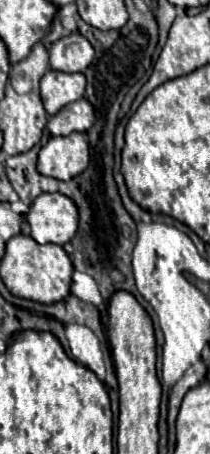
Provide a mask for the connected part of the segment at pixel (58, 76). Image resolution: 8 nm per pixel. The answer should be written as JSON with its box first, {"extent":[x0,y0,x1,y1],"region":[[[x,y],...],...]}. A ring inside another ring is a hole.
{"extent":[41,69,85,115],"region":[[[49,69],[41,77],[41,99],[47,115],[55,115],[67,103],[81,99],[83,93],[85,93],[83,73],[63,73]]]}

